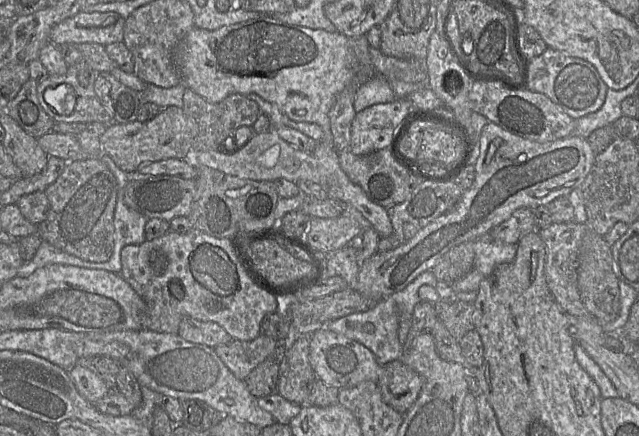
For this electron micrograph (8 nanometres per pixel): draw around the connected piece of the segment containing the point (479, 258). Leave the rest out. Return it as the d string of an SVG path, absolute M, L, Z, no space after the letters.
M489 233L474 241L475 257L473 269L489 276L501 264L515 259L517 244L507 244L494 240Z

